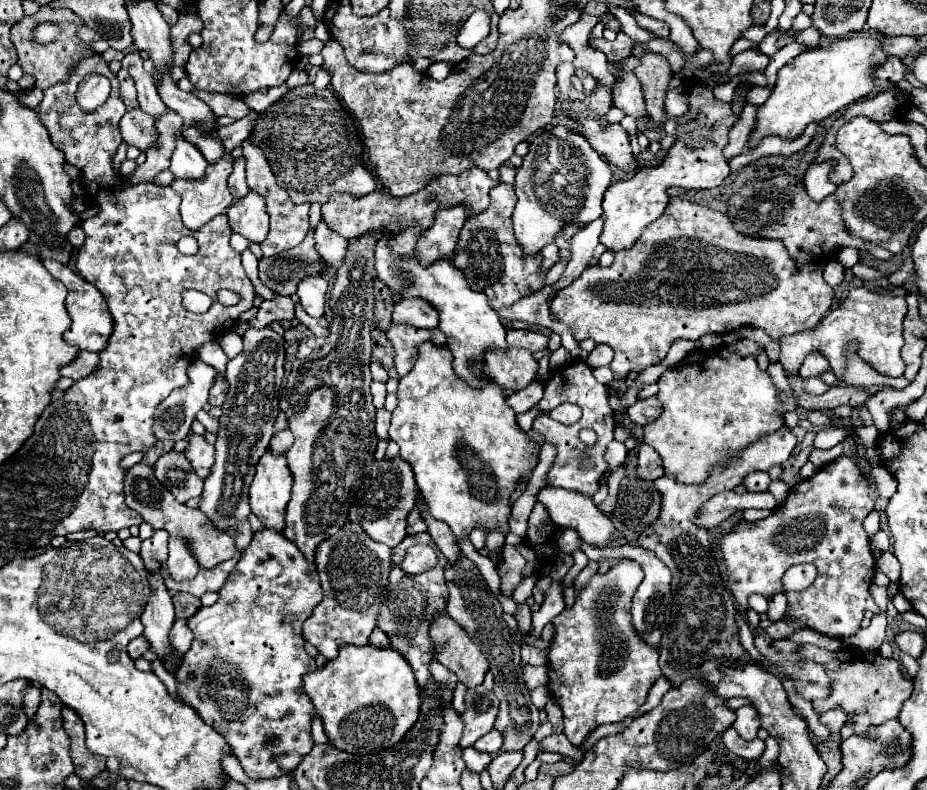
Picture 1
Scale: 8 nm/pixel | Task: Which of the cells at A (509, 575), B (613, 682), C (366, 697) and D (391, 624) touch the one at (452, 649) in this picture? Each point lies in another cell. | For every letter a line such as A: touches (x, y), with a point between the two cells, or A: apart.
A: apart
B: apart
C: apart
D: touches (430, 634)

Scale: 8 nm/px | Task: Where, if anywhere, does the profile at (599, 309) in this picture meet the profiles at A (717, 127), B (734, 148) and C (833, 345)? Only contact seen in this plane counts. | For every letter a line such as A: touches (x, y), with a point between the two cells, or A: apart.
A: touches (644, 229)
B: apart
C: touches (804, 330)

